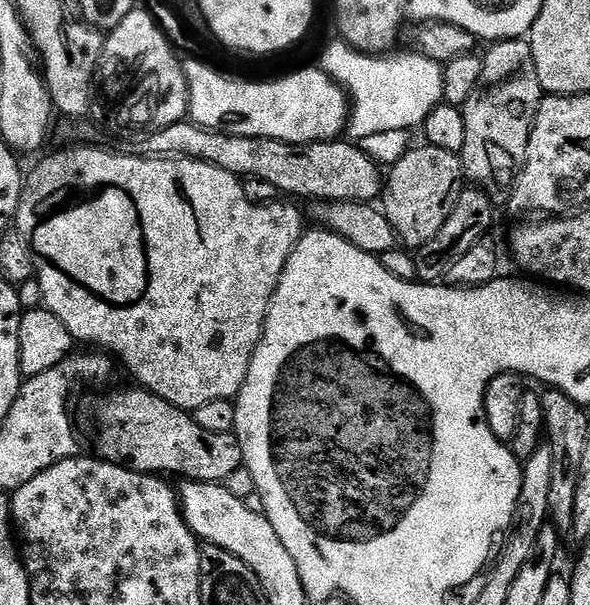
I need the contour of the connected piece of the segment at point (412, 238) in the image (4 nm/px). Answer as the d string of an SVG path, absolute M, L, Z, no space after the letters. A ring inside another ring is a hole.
M429 146L421 147L404 153L395 162L390 177L385 177L380 193L383 214L394 227L399 241L403 245L406 243L405 247L410 250L417 250L432 238L436 238L440 226L444 226L448 214L458 202L458 183L463 183L464 180L459 153Z

